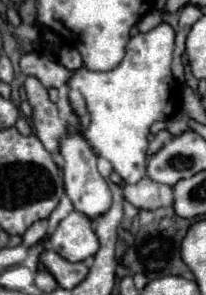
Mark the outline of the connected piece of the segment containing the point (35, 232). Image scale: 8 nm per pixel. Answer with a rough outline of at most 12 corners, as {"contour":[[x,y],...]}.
{"contour":[[34,222],[22,236],[22,246],[32,248],[46,236],[48,222]]}

